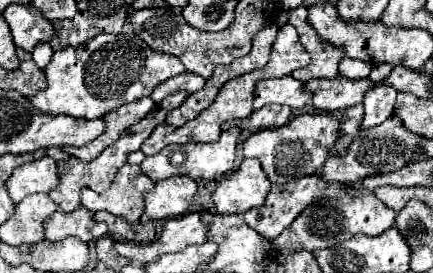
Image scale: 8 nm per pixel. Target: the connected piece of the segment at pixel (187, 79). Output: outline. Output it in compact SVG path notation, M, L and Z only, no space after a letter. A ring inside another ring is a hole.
M184 73L184 75L178 75L178 77L168 79L166 83L158 85L158 87L152 91L150 99L152 99L154 103L162 103L166 97L174 95L176 91L184 91L184 93L192 95L192 93L200 91L204 85L206 85L206 81L204 81L202 77L198 77L198 75L194 75L194 73Z

